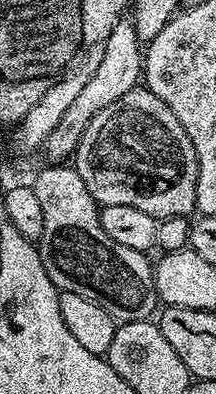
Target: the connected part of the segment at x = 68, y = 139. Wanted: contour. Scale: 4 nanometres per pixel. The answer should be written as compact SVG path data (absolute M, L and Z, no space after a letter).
M127 17L120 19L113 33L109 33L109 37L102 45L101 65L97 65L93 77L85 83L85 89L81 89L81 93L77 95L77 101L73 101L73 105L65 109L65 117L61 117L57 129L53 129L53 133L49 133L47 137L45 152L47 151L48 157L51 158L48 160L70 160L75 154L89 121L93 121L93 117L101 113L105 105L113 105L117 97L125 97L125 93L134 91L140 86L145 51L141 46L139 34L135 31L134 22Z

